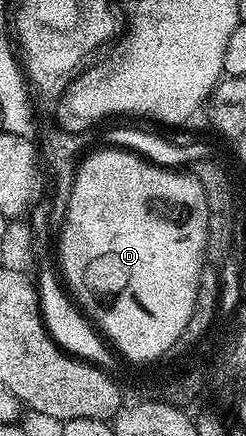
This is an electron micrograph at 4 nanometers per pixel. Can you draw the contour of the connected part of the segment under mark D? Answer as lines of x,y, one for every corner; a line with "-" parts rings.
99,148
86,162
77,166
74,175
74,184
71,187
70,201
67,203
65,220
61,222
62,231
62,269
66,272
64,281
71,289
74,288
73,296
77,304
84,310
86,317
105,336
109,344
122,345
130,356
153,355
173,341
176,330
182,329
184,319
190,313
190,300
192,300
192,287
196,285
198,278
198,253
200,251
200,235
206,232
206,220
212,216
212,210
206,198
207,186
201,185
194,177
182,173
186,171
175,171
173,168
162,168
135,152
121,149
120,151
108,151

